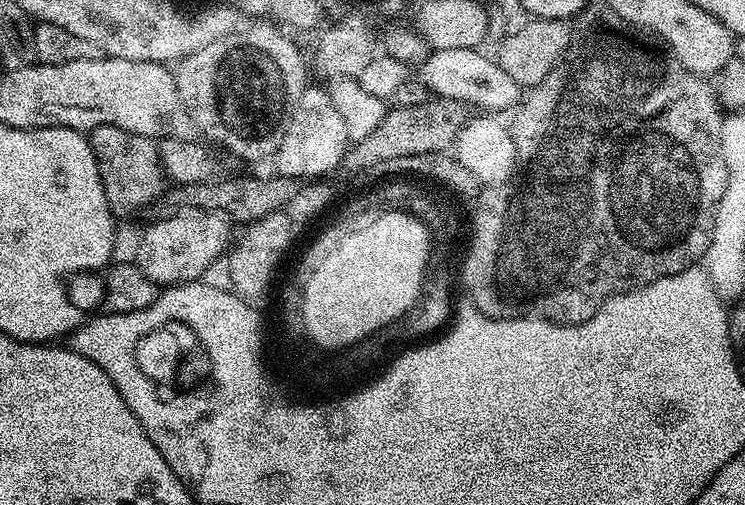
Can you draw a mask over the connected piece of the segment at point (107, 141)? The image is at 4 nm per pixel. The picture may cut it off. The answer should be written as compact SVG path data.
M107 124L92 129L90 143L98 162L102 190L106 194L106 202L112 207L113 217L132 216L143 208L151 209L164 195L166 177L160 166L160 149L153 137L130 134L130 130Z

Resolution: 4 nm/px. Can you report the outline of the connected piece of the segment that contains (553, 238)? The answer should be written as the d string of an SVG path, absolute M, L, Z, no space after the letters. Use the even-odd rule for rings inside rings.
M589 6L575 17L572 41L573 46L567 59L537 88L535 95L528 95L527 107L510 126L512 141L515 145L520 145L519 150L528 161L524 189L519 188L517 192L509 189L505 194L497 192L500 196L516 196L516 216L504 216L504 220L508 220L508 228L512 228L508 237L516 237L516 256L470 256L465 252L462 256L460 280L468 291L467 299L484 316L495 320L535 318L549 320L551 324L581 324L594 318L594 314L598 314L600 307L611 296L645 288L648 284L658 282L658 278L673 276L693 267L697 262L703 261L710 246L718 202L722 202L722 194L726 194L728 171L726 158L722 158L722 122L725 113L720 107L720 99L716 97L711 79L686 70L686 66L678 62L678 58L659 36L628 24L607 6Z

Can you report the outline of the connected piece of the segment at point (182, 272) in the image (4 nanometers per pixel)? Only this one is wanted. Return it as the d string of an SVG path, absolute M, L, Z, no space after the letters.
M185 210L157 219L155 222L157 224L152 224L145 230L144 237L136 248L134 260L140 265L146 278L161 286L199 281L206 266L210 266L210 262L229 251L230 241L233 239L233 225L223 212Z

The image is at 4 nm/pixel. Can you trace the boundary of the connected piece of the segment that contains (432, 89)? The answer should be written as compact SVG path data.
M474 48L462 50L429 51L418 68L418 79L433 97L454 99L471 106L484 114L504 114L514 106L518 93L510 74L492 57L483 56L483 51Z

